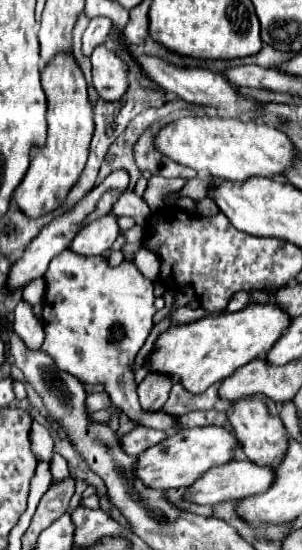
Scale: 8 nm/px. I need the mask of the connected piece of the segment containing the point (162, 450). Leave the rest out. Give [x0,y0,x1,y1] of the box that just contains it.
[136,427,240,491]

